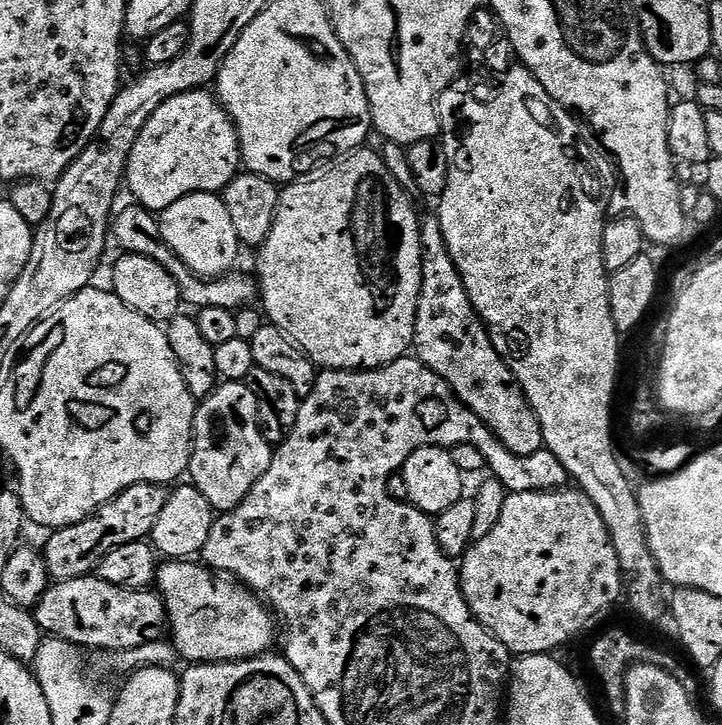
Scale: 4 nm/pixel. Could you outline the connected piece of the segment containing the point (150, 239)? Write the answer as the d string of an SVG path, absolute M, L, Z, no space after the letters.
M131 206L132 208L121 207L115 213L114 219L110 225L110 236L121 249L121 253L130 256L141 256L142 258L150 258L154 262L158 262L158 266L162 266L162 270L166 270L166 274L170 274L170 278L174 278L174 282L178 282L180 294L185 305L193 304L193 309L202 308L221 308L222 310L230 310L236 312L242 308L251 308L258 300L258 284L251 275L236 276L237 274L229 274L219 278L205 278L203 276L195 276L178 257L166 247L163 240L158 238L158 220L153 213L147 208L139 206Z

